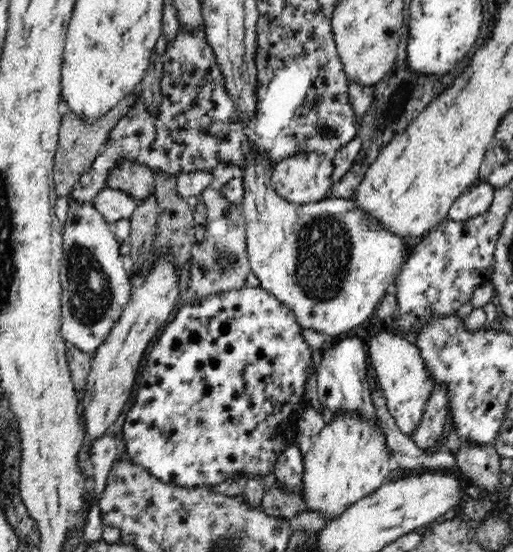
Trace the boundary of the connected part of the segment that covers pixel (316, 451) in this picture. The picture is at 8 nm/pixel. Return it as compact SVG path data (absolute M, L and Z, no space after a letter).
M338 411L333 414L332 419L312 439L311 446L303 455L302 486L308 511L316 510L338 517L349 505L370 495L382 482L388 481L386 476L397 467L397 462L387 446L386 432L380 418L366 418L357 411Z

